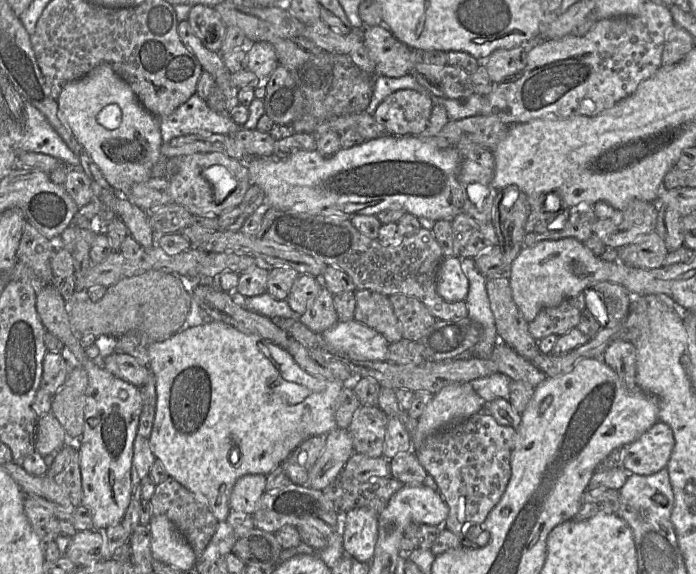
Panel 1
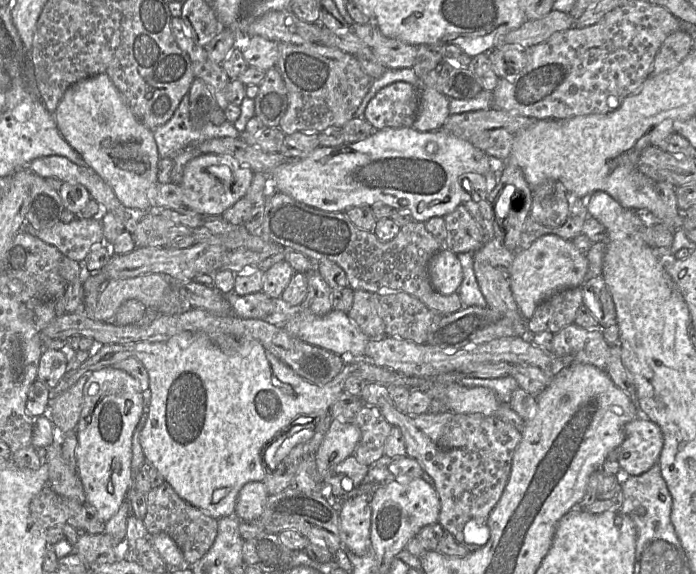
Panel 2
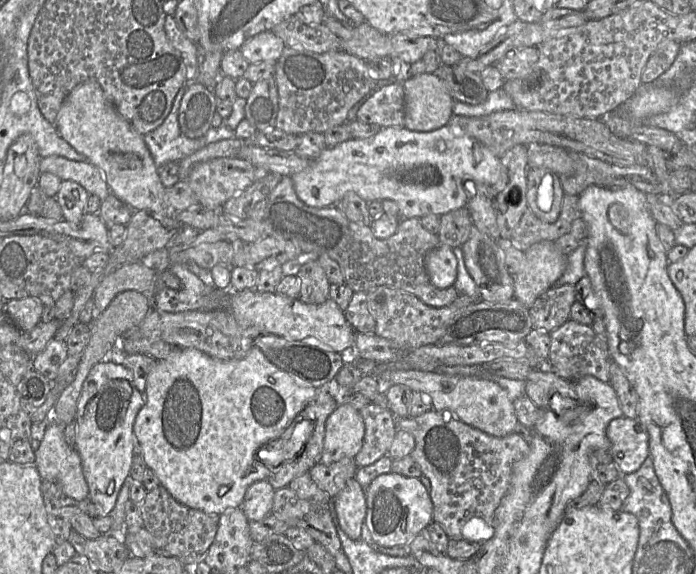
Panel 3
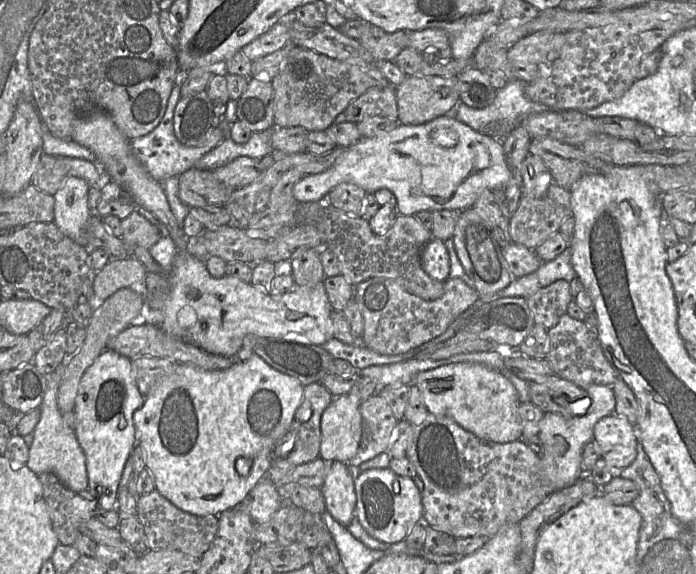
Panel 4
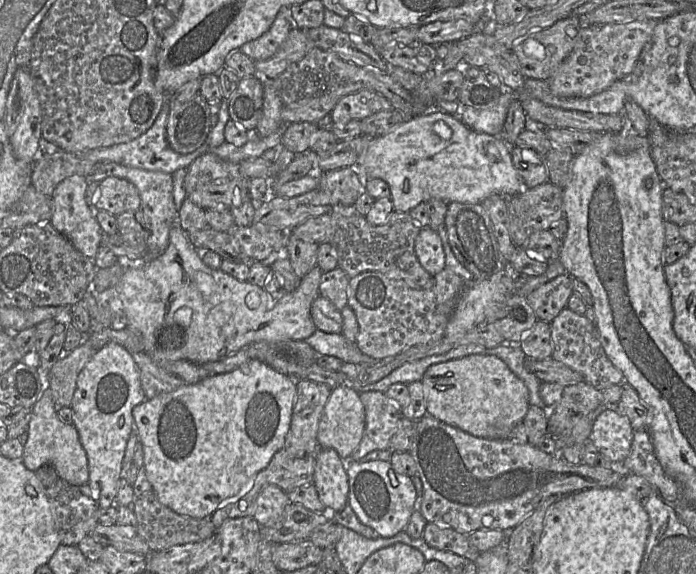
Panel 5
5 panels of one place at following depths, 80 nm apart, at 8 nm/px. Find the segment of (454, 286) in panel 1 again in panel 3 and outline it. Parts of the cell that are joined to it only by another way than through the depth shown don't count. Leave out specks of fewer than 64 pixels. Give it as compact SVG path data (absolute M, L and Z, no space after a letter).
M442 243L425 257L425 268L429 279L439 289L454 286L457 278L457 264L453 248Z

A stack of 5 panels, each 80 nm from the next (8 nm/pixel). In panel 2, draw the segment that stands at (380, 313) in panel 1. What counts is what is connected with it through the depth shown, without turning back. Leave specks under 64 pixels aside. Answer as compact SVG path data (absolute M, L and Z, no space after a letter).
M363 290L354 291L353 305L347 313L350 320L370 339L388 337L379 316L379 295Z

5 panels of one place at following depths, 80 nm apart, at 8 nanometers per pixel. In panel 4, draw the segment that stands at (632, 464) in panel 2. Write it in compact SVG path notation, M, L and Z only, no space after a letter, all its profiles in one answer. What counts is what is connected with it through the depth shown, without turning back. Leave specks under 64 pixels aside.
M613 413L601 418L593 430L593 441L601 449L603 460L610 468L624 469L630 466L637 457L638 432L626 418Z

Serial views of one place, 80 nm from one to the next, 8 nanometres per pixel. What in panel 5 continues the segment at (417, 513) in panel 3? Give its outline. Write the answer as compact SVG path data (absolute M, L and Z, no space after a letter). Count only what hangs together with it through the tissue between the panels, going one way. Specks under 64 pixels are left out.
M356 461L346 462L346 471L349 482L348 504L358 519L365 525L373 528L380 537L390 538L405 530L409 519L417 508L417 493L411 477L395 472L390 461Z

